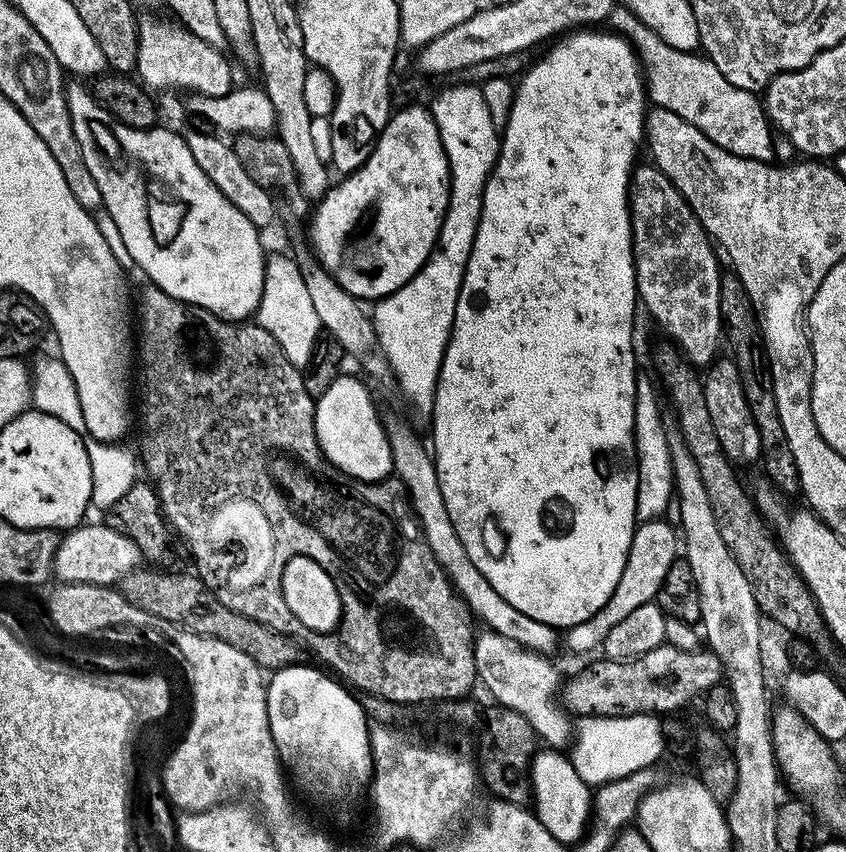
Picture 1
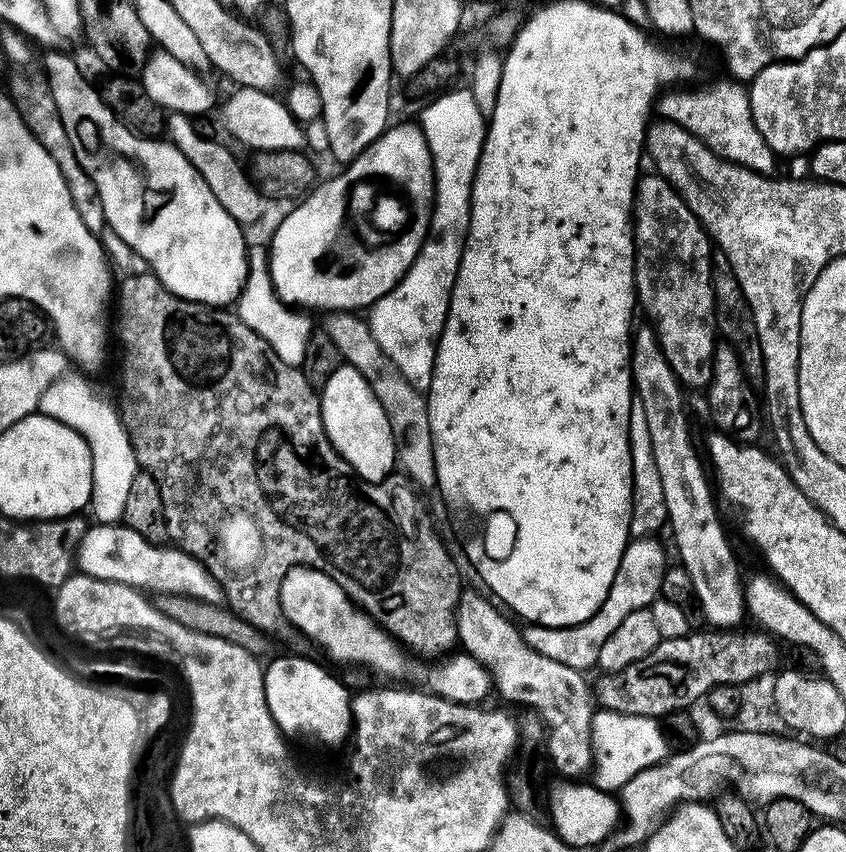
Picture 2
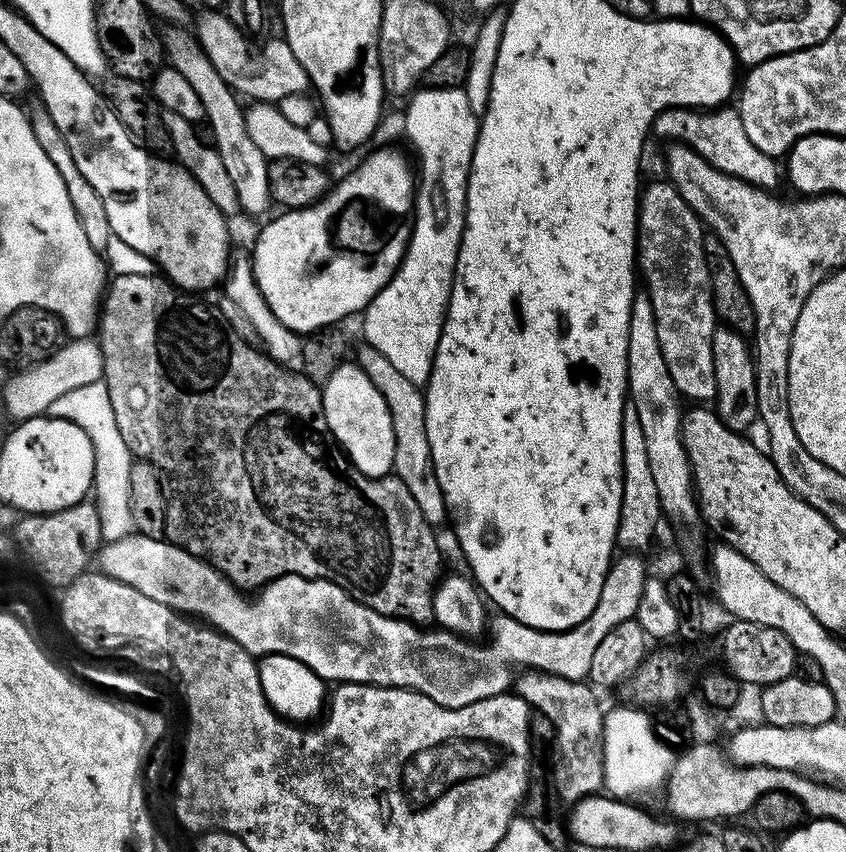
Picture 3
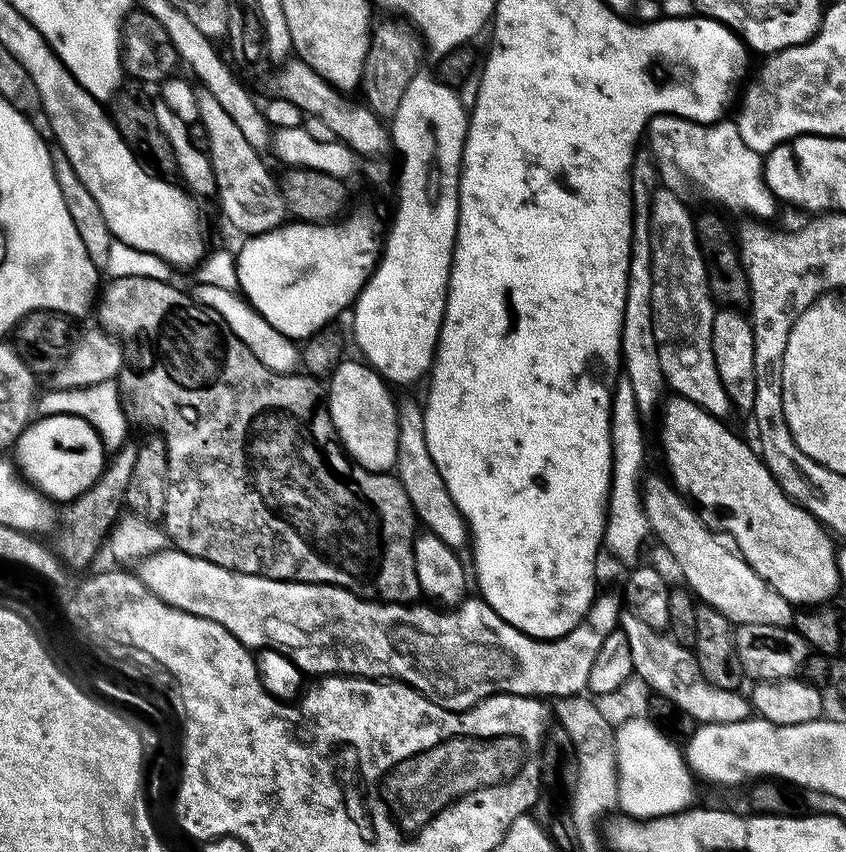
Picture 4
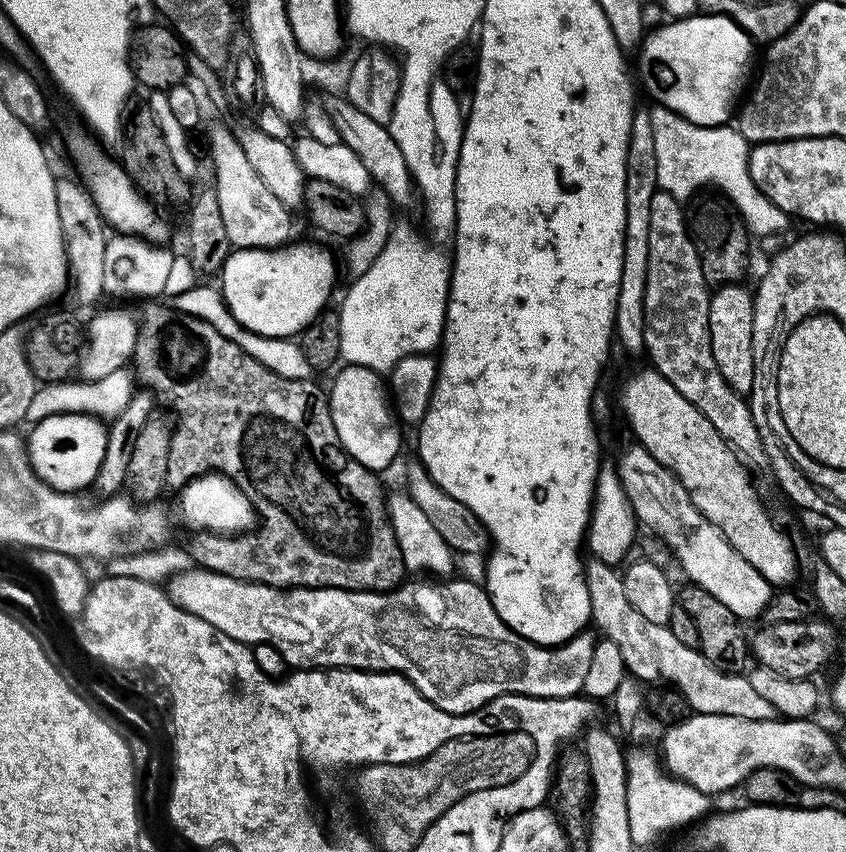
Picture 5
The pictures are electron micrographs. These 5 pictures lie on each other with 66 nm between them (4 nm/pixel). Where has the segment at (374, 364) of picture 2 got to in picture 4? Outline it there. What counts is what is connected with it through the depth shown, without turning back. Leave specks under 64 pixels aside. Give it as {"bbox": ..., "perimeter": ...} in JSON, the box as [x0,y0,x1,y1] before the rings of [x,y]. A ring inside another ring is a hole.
{"bbox":[394,400,470,554],"perimeter":[[[400,400],[396,409],[398,418],[398,450],[394,465],[395,475],[416,511],[419,523],[427,531],[446,542],[456,553],[460,554],[469,547],[470,533],[468,522],[458,510],[454,498],[450,498],[450,490],[446,490],[446,482],[442,482],[442,474],[438,466],[434,466],[434,458],[430,458],[430,450],[426,446],[426,422],[421,401]]]}

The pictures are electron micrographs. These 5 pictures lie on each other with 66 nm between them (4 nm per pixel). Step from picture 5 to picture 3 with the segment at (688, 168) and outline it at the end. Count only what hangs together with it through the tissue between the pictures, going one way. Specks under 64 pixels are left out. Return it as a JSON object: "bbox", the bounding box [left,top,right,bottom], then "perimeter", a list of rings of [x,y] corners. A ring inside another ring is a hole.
{"bbox":[651,106,777,190],"perimeter":[[[721,106],[715,110],[668,108],[656,115],[651,131],[655,135],[657,132],[664,142],[685,144],[687,148],[693,148],[706,162],[726,174],[737,176],[747,184],[754,184],[765,190],[775,189],[777,161],[762,154],[762,150],[758,150],[758,146],[754,146],[754,142],[746,138],[742,118],[735,107]]]}

